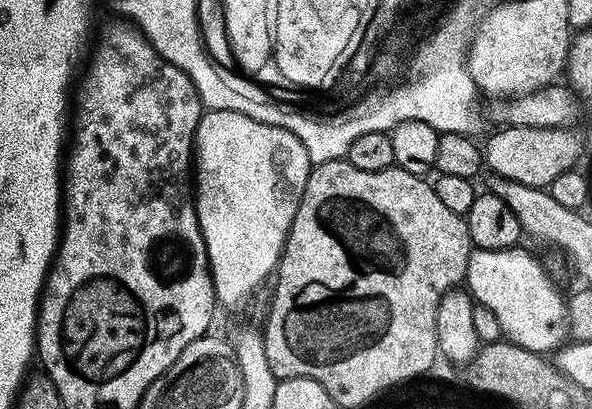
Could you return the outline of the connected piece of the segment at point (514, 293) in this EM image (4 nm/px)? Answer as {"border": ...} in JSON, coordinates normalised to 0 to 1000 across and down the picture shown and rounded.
{"border":[[[882,606],[865,611],[809,611],[801,609],[792,626],[784,697],[799,721],[801,741],[816,753],[829,753],[829,763],[843,782],[848,819],[883,853],[900,856],[916,870],[941,856],[958,826],[958,738],[944,711],[934,702],[924,663],[914,653],[914,641],[900,621],[892,621]]]}

